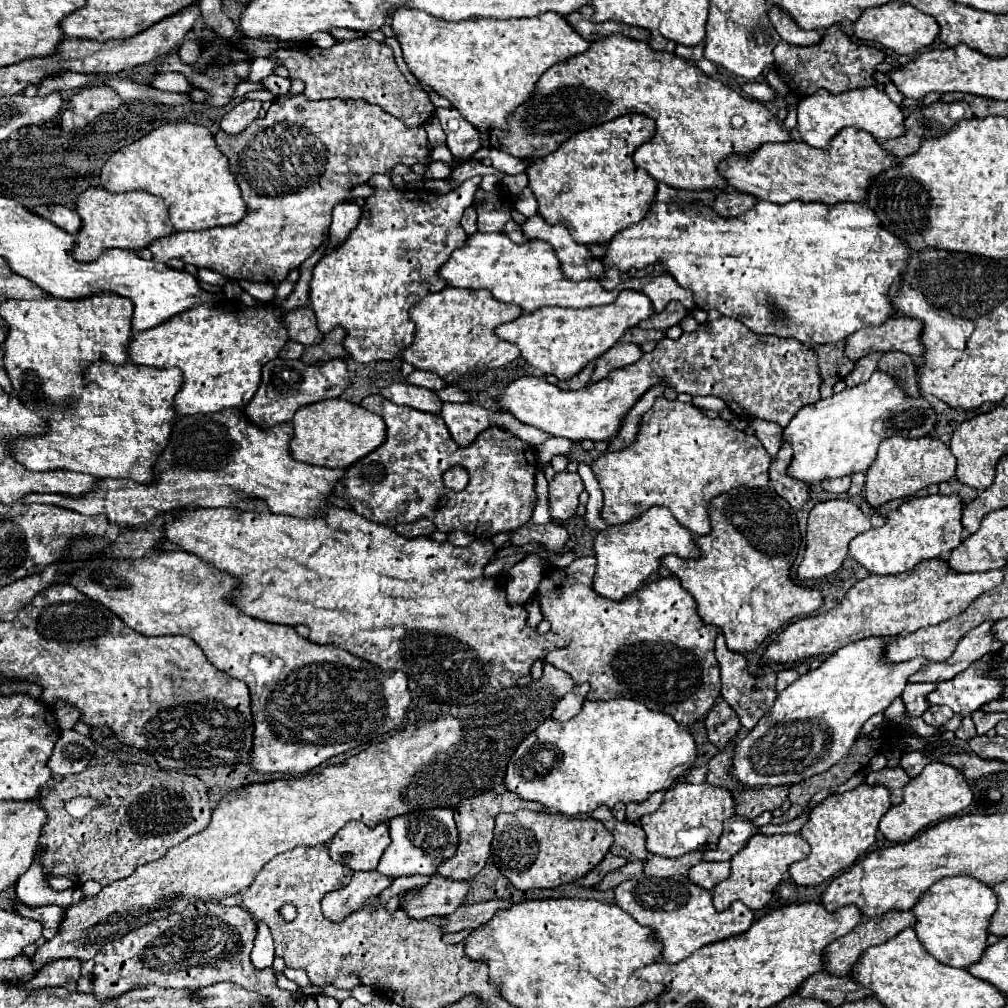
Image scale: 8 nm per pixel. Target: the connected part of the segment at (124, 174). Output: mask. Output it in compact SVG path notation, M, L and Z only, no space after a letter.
M190 121L164 123L154 131L150 131L148 135L140 137L138 141L112 153L100 171L100 183L104 189L112 193L148 191L152 195L162 197L166 201L166 209L176 231L198 231L198 229L210 229L216 225L234 225L246 213L240 187L232 177L232 173L228 171L226 155L220 153L220 149L216 147L214 135L206 127Z

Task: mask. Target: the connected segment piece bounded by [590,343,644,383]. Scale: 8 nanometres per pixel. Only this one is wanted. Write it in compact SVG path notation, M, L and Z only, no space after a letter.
M616 343L612 349L608 349L596 361L594 375L592 375L592 381L590 383L606 377L612 369L618 369L618 367L624 367L624 365L630 365L630 363L636 363L642 355L644 355L644 351L638 345L634 345L634 343Z

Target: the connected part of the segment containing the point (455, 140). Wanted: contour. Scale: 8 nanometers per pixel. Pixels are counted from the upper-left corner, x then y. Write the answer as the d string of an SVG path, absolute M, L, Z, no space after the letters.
M436 109L436 117L442 123L442 129L448 137L448 149L456 159L468 159L480 147L480 131L474 125L468 125L456 109Z

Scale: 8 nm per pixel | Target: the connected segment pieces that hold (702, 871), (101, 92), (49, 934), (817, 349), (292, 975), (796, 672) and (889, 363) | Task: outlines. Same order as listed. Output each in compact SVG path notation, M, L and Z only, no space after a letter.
M700 861L688 871L688 877L698 887L704 887L710 891L716 883L724 881L730 875L730 863L728 861Z
M90 85L82 87L66 105L60 117L60 127L66 131L82 129L102 113L118 111L124 105L124 99L108 85Z
M16 903L16 909L18 909L20 915L32 917L34 921L40 921L44 925L44 939L52 939L58 933L62 921L64 921L64 909L60 909L56 905L46 905L46 907L40 907L40 909L30 909L26 905Z
M842 341L840 343L826 343L826 345L814 345L810 347L818 355L818 367L820 367L820 379L822 379L822 397L832 395L832 385L840 379L844 379L850 371L854 361L848 361L844 355Z
M284 969L284 975L288 979L292 979L294 983L298 983L300 987L310 987L312 985L310 979L308 979L308 975L306 975L306 971L302 971L302 969Z
M806 663L801 664L797 668L784 669L778 673L778 681L776 681L776 691L784 691L790 683L794 683L800 675L806 673L809 670L809 667Z
M900 351L886 353L886 355L880 359L878 369L880 369L882 373L890 375L890 377L896 377L896 381L904 387L904 393L906 393L908 397L920 397L916 367L914 367L910 355L900 353Z

